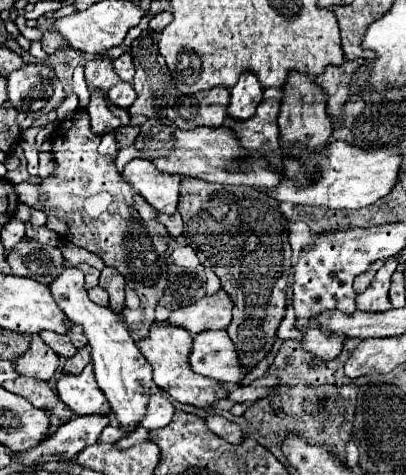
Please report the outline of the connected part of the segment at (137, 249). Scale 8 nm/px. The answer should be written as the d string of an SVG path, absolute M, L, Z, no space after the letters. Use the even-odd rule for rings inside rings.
M78 110L72 120L64 122L58 128L56 140L52 142L52 154L58 168L46 180L46 184L38 184L40 192L48 194L48 200L40 202L38 196L32 196L30 184L18 184L16 192L20 202L32 208L40 208L48 216L46 228L68 238L72 244L100 256L106 266L114 266L126 278L126 298L122 304L122 314L130 330L134 330L134 326L138 324L154 322L154 308L164 294L164 286L168 280L168 232L158 222L158 212L146 200L142 200L118 174L114 158L102 156L98 152L98 144L100 138L90 130L86 110ZM100 192L110 194L110 202L104 204L100 200L98 208L84 210L84 202L92 200L92 196Z

